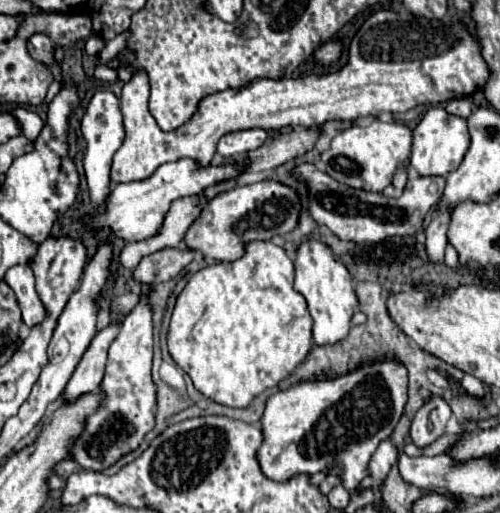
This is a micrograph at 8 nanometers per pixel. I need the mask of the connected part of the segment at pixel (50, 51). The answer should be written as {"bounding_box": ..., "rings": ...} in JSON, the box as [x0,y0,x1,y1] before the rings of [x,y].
{"bounding_box":[27,33,63,65],"rings":[[[35,33],[29,41],[27,41],[27,51],[31,53],[31,57],[35,61],[41,61],[45,65],[51,65],[55,61],[59,61],[63,57],[61,47],[57,47],[47,35],[43,33]]]}

